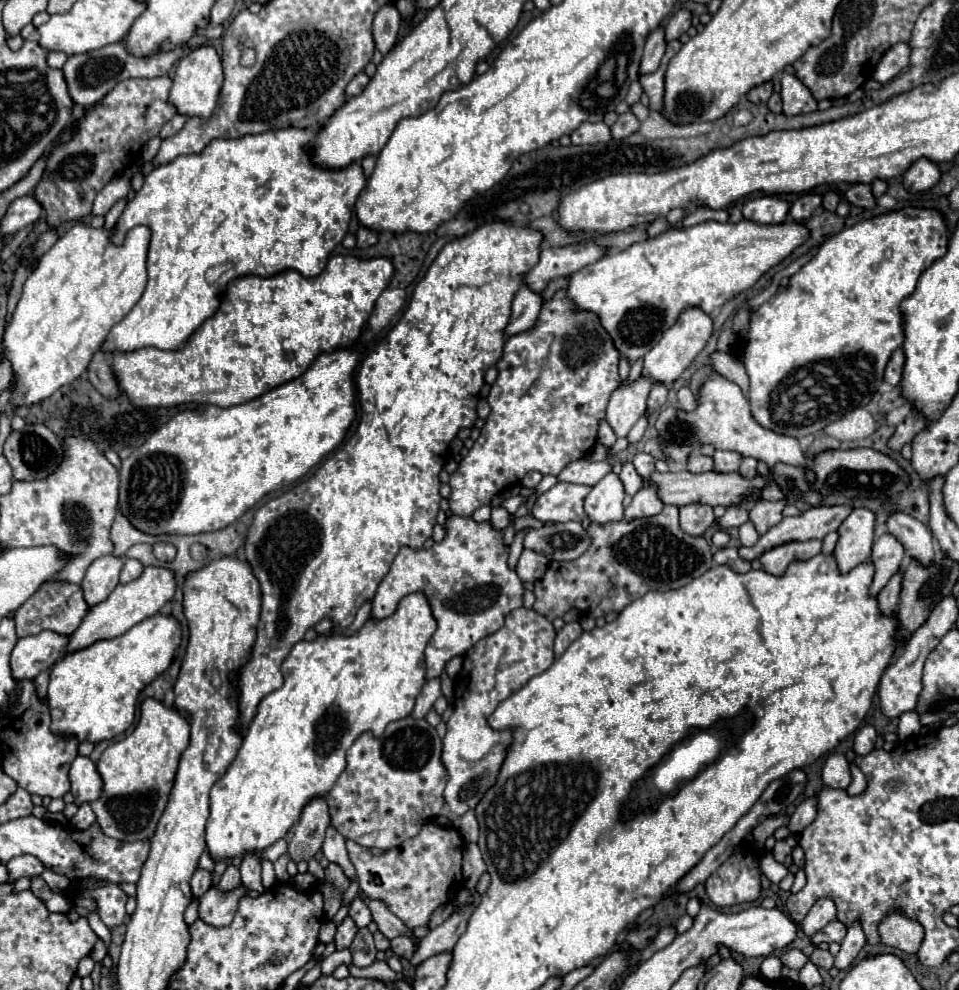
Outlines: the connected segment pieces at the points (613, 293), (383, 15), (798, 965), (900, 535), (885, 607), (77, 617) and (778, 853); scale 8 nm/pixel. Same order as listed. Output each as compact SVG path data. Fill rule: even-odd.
M742 219L740 223L706 221L686 229L668 229L658 237L634 243L626 251L602 257L600 261L586 265L578 273L572 273L568 279L566 297L576 311L592 311L598 315L600 325L612 337L616 351L632 365L660 341L662 333L678 321L684 309L700 307L704 313L712 313L734 295L752 287L770 267L778 265L806 239L808 229L802 223L758 225L754 221Z
M382 5L374 15L374 25L372 25L374 43L382 55L386 55L398 41L398 29L400 29L398 9L394 5Z
M788 949L782 955L782 963L786 967L790 967L790 969L796 969L796 971L800 971L806 965L806 961L808 961L808 957L802 951L798 951L798 949Z
M894 513L888 523L888 533L894 535L902 545L904 551L914 557L922 565L932 565L934 563L934 545L932 545L932 535L928 527L914 517L908 517L906 513Z
M896 573L886 589L882 589L882 593L878 595L878 609L884 617L892 617L894 615L894 609L898 607L898 577L902 577L900 573Z
M46 581L16 611L16 615L14 615L16 633L18 633L18 637L28 637L28 635L40 633L42 629L50 629L50 631L60 633L60 635L70 635L80 625L86 611L88 611L88 605L86 605L86 601L82 597L80 585L54 585L54 581Z
M788 835L788 839L778 841L778 843L774 845L774 849L772 849L774 859L776 859L776 861L780 861L780 863L784 863L786 855L790 855L794 847L798 847L798 841L800 841L800 835Z

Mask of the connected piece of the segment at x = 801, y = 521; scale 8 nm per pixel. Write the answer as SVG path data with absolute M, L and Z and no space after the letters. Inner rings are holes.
M810 507L800 517L784 517L778 525L768 529L764 535L760 535L758 543L752 547L738 547L738 555L744 561L754 561L762 553L770 551L772 547L794 543L794 541L808 541L808 539L822 539L830 531L836 531L838 525L848 517L850 507Z

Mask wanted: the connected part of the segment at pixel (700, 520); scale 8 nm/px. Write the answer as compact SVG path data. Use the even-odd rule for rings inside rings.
M684 505L680 507L680 527L684 533L698 537L714 523L714 513L710 505Z

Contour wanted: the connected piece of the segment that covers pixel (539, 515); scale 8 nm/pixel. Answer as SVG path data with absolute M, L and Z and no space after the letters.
M556 483L552 489L548 489L536 499L532 507L532 515L544 523L582 521L586 517L584 497L588 493L590 493L588 485Z

